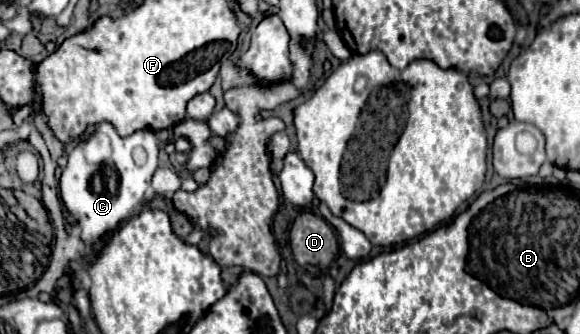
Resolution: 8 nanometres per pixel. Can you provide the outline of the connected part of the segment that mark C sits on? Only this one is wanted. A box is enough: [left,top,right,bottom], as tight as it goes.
[59,123,159,243]

